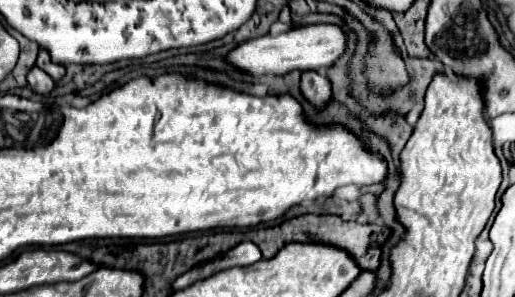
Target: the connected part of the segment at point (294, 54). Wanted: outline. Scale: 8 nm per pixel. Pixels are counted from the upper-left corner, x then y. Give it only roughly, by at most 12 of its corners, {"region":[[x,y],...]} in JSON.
{"region":[[301,25],[227,53],[257,75],[325,71],[345,49],[337,25]]}

